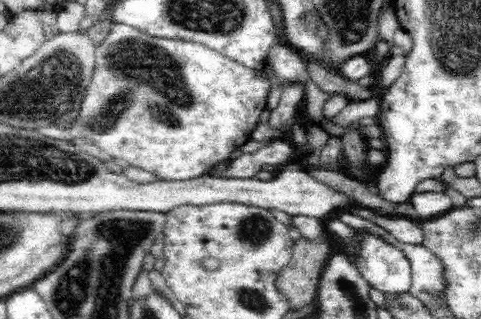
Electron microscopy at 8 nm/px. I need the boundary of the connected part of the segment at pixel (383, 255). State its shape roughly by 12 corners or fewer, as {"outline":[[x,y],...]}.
{"outline":[[354,230],[352,264],[383,294],[408,293],[404,253],[379,235]]}

